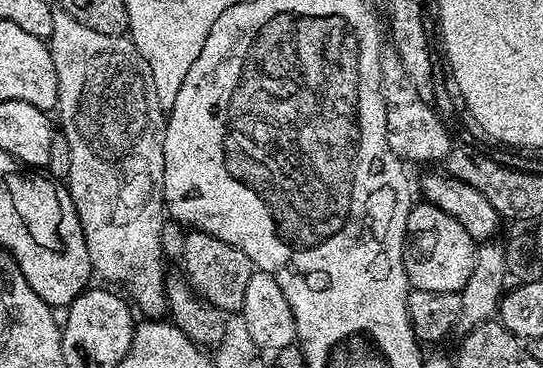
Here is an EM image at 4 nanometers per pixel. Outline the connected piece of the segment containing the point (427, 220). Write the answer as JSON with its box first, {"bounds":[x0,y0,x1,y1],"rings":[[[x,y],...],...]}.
{"bounds":[403,202,476,291],"rings":[[[416,202],[407,218],[407,241],[403,249],[408,284],[416,291],[462,291],[465,281],[469,281],[469,273],[473,273],[476,246],[476,240],[471,239],[449,213],[437,209],[432,203]]]}

